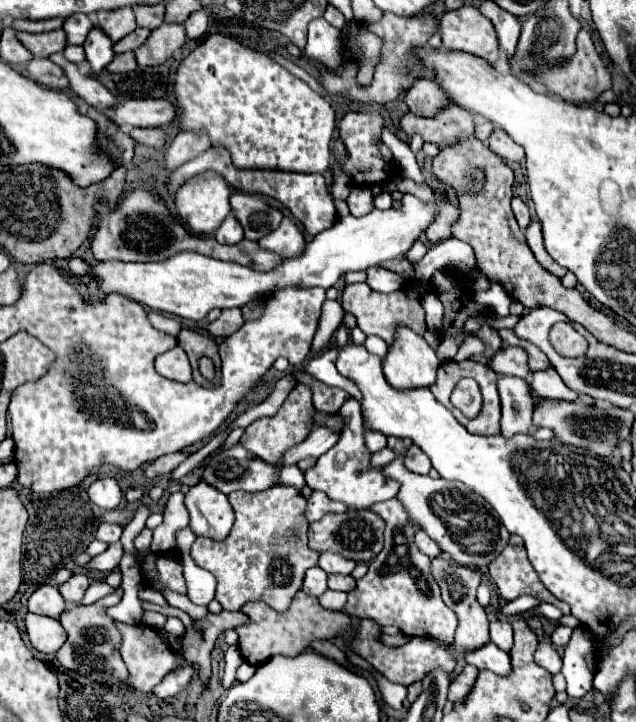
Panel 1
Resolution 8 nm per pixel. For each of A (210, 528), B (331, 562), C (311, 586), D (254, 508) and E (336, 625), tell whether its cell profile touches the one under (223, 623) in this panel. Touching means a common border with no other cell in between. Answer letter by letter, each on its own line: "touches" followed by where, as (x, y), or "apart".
A: apart
B: apart
C: apart
D: touches (230, 610)
E: touches (246, 617)

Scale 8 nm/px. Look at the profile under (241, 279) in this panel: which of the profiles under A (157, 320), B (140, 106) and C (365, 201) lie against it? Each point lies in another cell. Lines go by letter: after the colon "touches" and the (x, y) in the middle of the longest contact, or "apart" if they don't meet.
A: touches (160, 312)
B: apart
C: touches (362, 215)

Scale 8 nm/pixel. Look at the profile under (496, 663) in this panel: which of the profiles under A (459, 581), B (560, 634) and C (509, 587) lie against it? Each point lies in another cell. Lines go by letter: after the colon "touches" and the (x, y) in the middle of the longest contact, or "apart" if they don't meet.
A: touches (477, 647)
B: apart
C: apart

